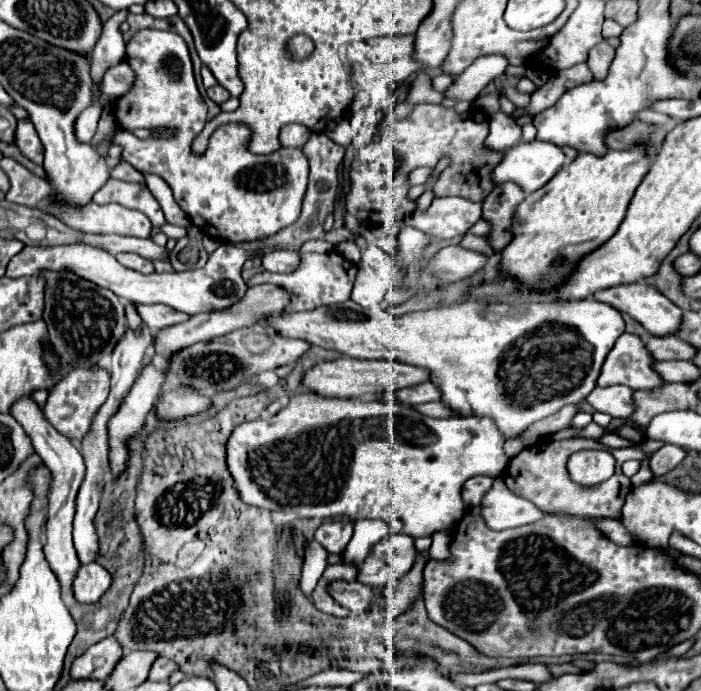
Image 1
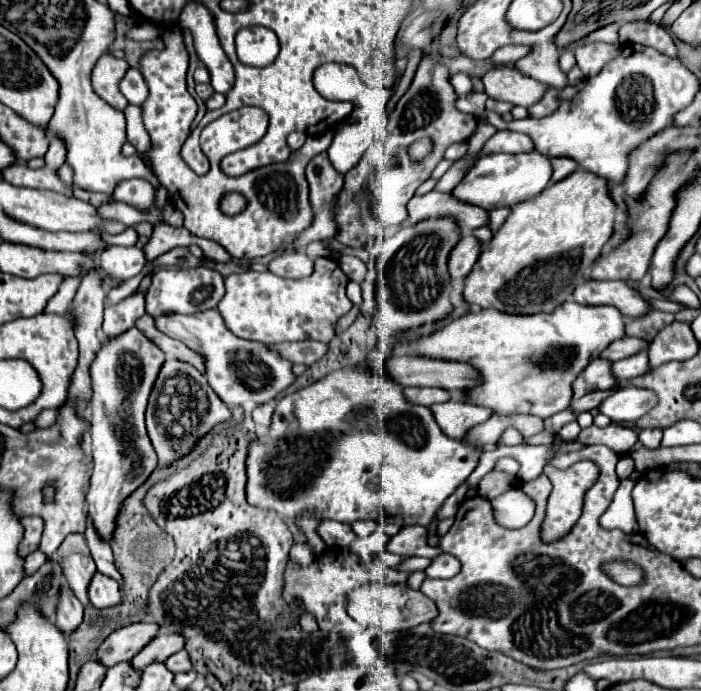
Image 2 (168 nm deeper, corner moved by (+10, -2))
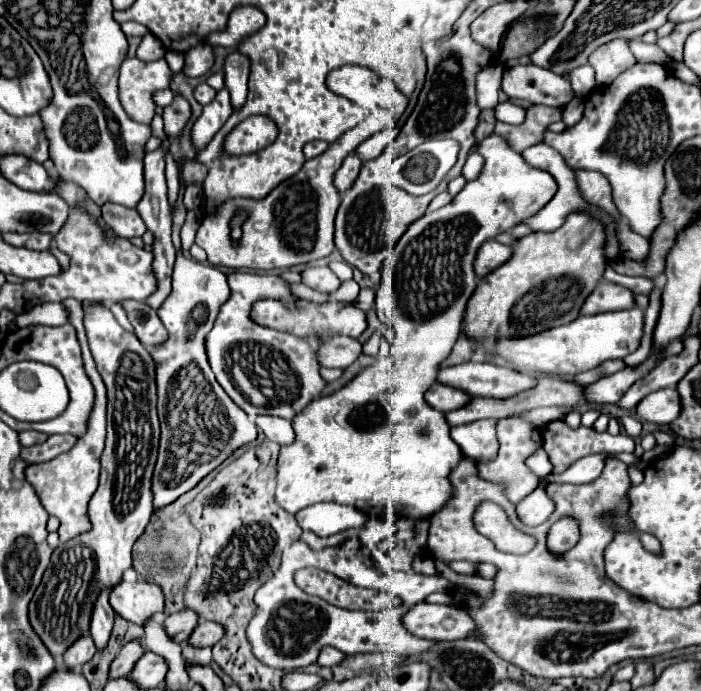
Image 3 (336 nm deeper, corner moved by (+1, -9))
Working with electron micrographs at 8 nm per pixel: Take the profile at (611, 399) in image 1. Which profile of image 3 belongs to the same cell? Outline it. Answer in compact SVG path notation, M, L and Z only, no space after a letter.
M665 388L649 394L637 406L641 420L655 424L671 424L681 414L681 396L675 388Z

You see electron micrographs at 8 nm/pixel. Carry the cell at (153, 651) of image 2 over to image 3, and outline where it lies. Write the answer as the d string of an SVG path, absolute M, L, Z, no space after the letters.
M201 622L195 632L191 634L191 644L203 644L203 646L215 646L225 636L225 628L217 622Z

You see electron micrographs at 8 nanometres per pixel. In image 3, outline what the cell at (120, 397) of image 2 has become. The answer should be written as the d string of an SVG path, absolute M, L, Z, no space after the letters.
M81 302L83 312L85 312L85 330L91 346L91 354L97 362L99 374L103 376L103 382L107 386L107 440L105 440L105 450L101 456L101 478L99 478L99 488L93 494L89 502L89 522L91 530L71 538L65 544L59 544L53 550L51 562L43 574L43 580L39 588L35 590L35 596L29 604L29 616L31 616L31 626L47 644L49 652L55 656L57 662L61 662L65 650L85 636L89 632L89 622L93 614L95 600L99 594L107 588L113 590L121 580L125 570L133 566L131 560L131 548L135 540L145 532L145 526L149 524L151 518L151 472L155 466L155 456L159 448L159 420L157 420L157 396L155 396L155 362L151 356L147 356L147 348L137 340L133 332L123 332L119 328L117 320L113 318L111 310L103 302Z

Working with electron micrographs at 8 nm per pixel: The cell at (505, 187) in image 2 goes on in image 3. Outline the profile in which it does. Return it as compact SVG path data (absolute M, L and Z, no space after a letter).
M499 134L487 136L479 146L479 154L485 158L479 178L467 182L447 206L417 218L395 244L393 256L385 264L385 272L391 272L395 294L395 310L389 316L389 324L395 328L397 338L391 343L390 356L359 372L339 392L313 400L295 416L293 428L297 438L293 444L281 446L277 461L275 498L287 512L297 514L317 502L337 502L355 506L367 516L383 516L387 508L395 508L397 516L423 520L439 512L443 500L451 494L447 472L459 464L463 454L449 436L445 414L431 408L423 394L437 380L439 364L449 356L461 334L465 304L477 286L473 262L479 246L537 214L557 192L553 176L529 166Z

